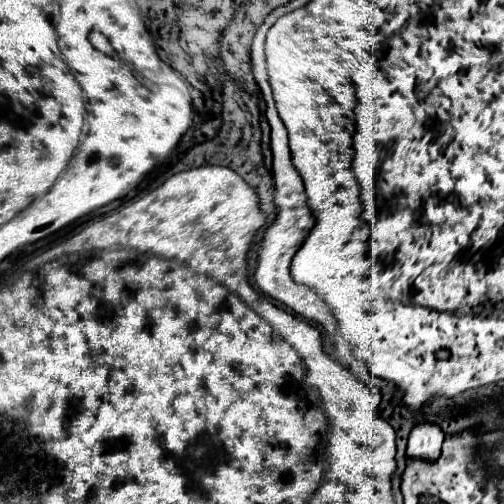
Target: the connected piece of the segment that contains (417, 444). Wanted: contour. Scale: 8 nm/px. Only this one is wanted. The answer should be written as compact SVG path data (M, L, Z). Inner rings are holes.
M420 422L412 426L408 438L408 456L426 456L426 460L434 460L438 456L444 440L444 432L434 422Z

